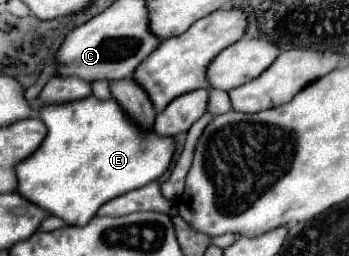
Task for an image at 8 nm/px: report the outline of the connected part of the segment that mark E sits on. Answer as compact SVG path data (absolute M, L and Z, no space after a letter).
M90 95L88 99L80 99L74 103L46 105L44 111L38 113L48 127L48 135L30 159L22 159L22 163L18 163L16 193L24 199L30 199L38 207L44 207L44 211L48 211L50 215L60 217L66 225L84 227L106 201L138 189L150 181L156 181L170 165L174 139L160 137L154 131L150 131L150 135L146 135L142 129L138 131L138 127L120 111L120 105L114 99L100 101Z

